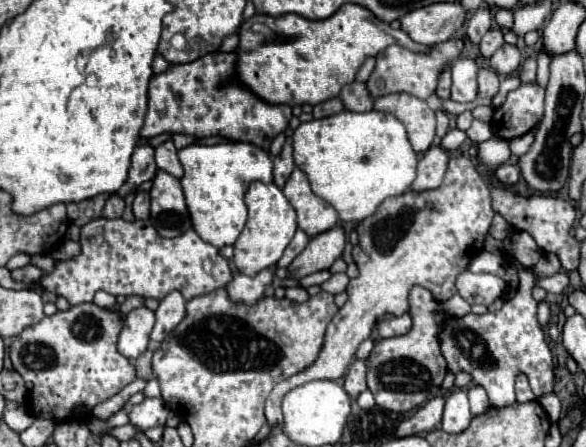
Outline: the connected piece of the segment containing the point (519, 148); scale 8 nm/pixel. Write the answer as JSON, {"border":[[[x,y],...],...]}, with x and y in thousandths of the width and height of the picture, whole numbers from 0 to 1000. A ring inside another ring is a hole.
{"border":[[[922,271],[915,275],[908,291],[904,291],[901,302],[891,302],[891,306],[881,306],[881,311],[874,311],[874,315],[870,315],[870,333],[874,333],[874,342],[877,342],[881,351],[894,347],[894,342],[904,333],[904,324],[908,324],[908,315],[911,315],[911,298],[915,298],[920,282]]]}

